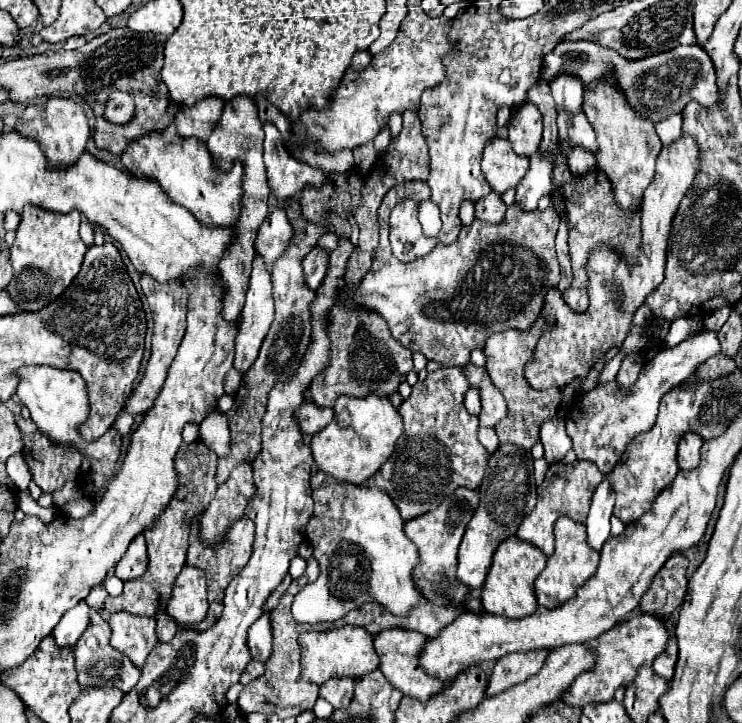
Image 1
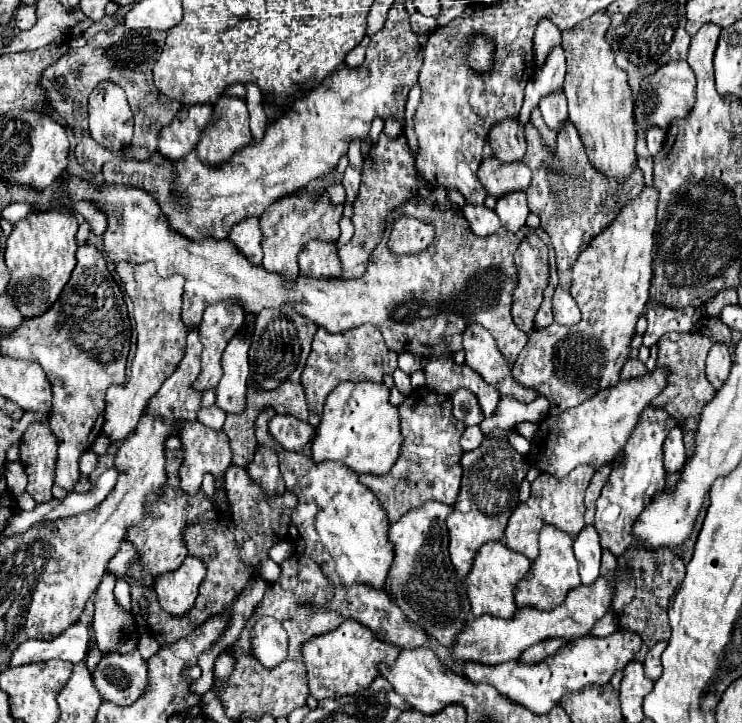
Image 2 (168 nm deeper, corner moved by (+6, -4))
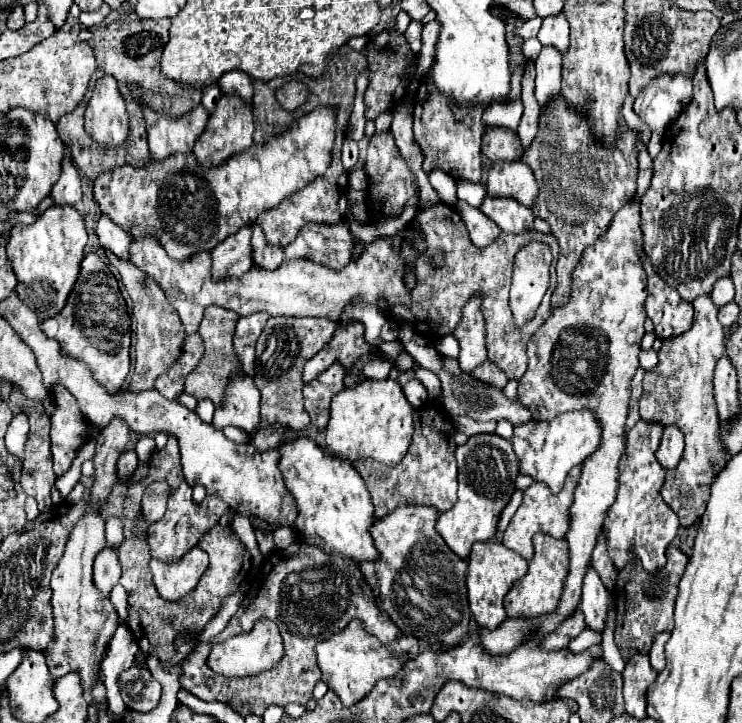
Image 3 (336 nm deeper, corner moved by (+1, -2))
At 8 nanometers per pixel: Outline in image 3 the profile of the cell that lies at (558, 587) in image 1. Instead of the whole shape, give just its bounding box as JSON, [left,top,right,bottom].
[506,533,570,617]

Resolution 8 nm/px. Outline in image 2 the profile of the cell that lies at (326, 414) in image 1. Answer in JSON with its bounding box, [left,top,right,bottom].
[269,415,315,451]

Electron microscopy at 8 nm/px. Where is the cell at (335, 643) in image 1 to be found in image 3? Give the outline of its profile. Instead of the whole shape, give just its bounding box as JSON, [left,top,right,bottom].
[316,619,419,707]

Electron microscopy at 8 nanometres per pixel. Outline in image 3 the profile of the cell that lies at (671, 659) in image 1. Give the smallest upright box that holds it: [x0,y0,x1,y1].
[648,633,670,671]

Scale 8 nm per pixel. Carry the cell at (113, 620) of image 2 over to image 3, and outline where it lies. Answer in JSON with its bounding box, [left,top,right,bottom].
[94,549,120,597]

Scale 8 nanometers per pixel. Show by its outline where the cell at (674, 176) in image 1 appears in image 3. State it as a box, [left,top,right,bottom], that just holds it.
[518,203,646,639]

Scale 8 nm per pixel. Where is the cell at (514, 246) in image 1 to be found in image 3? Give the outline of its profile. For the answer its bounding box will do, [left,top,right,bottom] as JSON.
[130,203,559,379]

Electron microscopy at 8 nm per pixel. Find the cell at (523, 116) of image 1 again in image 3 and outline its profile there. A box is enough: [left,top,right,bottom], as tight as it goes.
[482,127,524,161]

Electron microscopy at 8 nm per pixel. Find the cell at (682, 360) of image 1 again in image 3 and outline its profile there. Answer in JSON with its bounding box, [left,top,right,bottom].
[512,409,602,495]

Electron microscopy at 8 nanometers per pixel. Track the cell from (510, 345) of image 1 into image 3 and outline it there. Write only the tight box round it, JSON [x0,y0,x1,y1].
[454,297,488,373]

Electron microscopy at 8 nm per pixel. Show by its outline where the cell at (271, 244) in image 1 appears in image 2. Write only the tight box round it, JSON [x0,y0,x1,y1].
[227,217,263,265]

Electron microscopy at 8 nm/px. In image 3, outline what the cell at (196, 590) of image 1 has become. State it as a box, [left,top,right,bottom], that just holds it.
[150,547,208,601]

